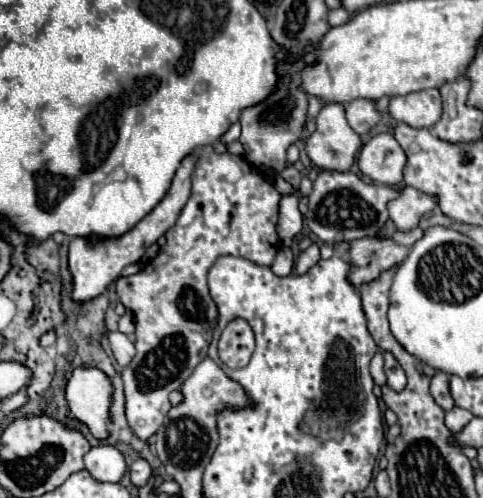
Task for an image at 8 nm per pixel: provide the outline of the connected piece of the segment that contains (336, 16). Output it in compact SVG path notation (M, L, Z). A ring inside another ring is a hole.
M336 8L336 10L330 10L328 24L330 24L330 28L334 28L334 26L340 26L340 24L346 24L348 18L350 18L350 14L344 8Z

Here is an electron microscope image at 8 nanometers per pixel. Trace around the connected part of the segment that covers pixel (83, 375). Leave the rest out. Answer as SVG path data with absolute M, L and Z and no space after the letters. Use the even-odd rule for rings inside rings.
M76 366L64 388L64 396L66 396L66 404L68 404L68 418L88 426L90 434L94 438L98 438L100 442L110 436L112 392L114 392L114 386L112 386L110 378L96 366Z

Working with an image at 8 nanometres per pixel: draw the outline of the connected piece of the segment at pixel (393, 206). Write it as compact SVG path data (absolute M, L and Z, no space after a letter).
M406 186L396 200L388 202L390 220L394 222L394 226L400 232L408 232L408 230L416 228L420 218L430 214L434 208L436 208L434 196L422 194L416 188L410 188L410 186Z

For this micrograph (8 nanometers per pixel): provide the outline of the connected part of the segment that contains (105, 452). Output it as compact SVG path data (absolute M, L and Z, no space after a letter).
M98 444L84 456L86 470L98 482L120 482L126 472L126 462L120 450L110 444Z

